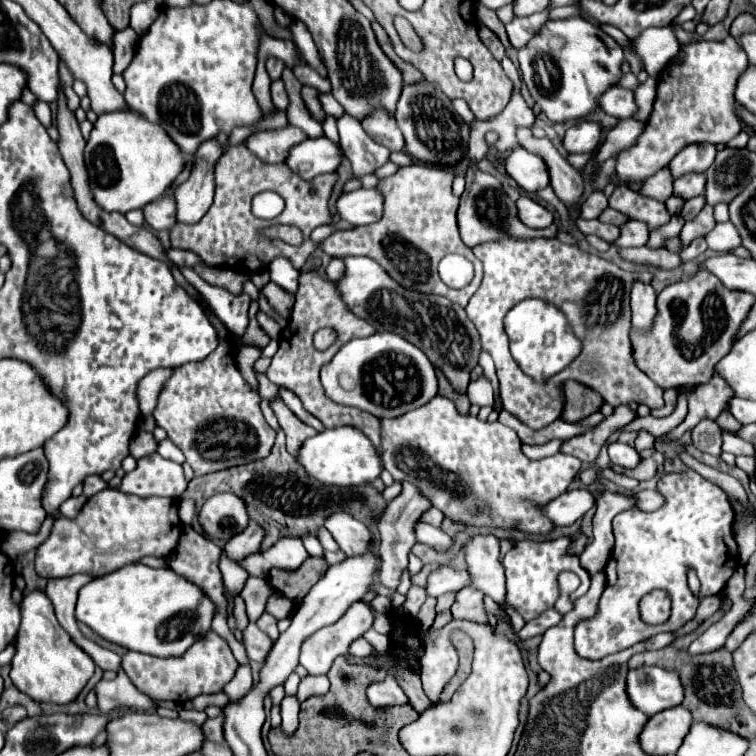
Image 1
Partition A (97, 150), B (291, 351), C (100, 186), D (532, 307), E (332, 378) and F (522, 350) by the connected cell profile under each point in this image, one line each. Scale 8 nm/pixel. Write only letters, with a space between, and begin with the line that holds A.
A C
B
D F
E

